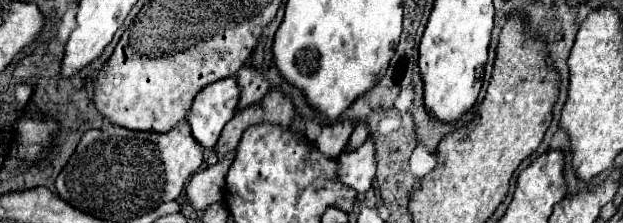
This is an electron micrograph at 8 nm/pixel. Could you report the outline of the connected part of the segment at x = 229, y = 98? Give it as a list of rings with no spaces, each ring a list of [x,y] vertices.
[[[236,77],[220,79],[218,83],[210,83],[210,87],[198,91],[184,121],[190,125],[192,137],[202,149],[212,149],[216,145],[224,125],[238,111],[238,99],[240,87]]]

